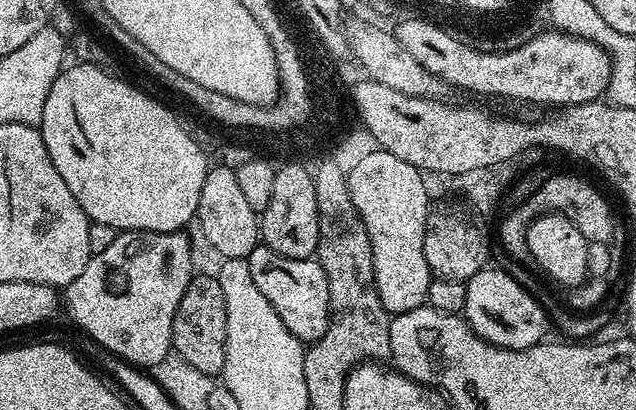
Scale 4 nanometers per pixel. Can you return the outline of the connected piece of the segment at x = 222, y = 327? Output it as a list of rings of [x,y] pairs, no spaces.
[[[198,273],[187,284],[183,300],[173,317],[173,345],[176,357],[183,359],[191,368],[210,376],[220,375],[225,363],[227,340],[227,300],[223,300],[223,288],[212,274]]]

